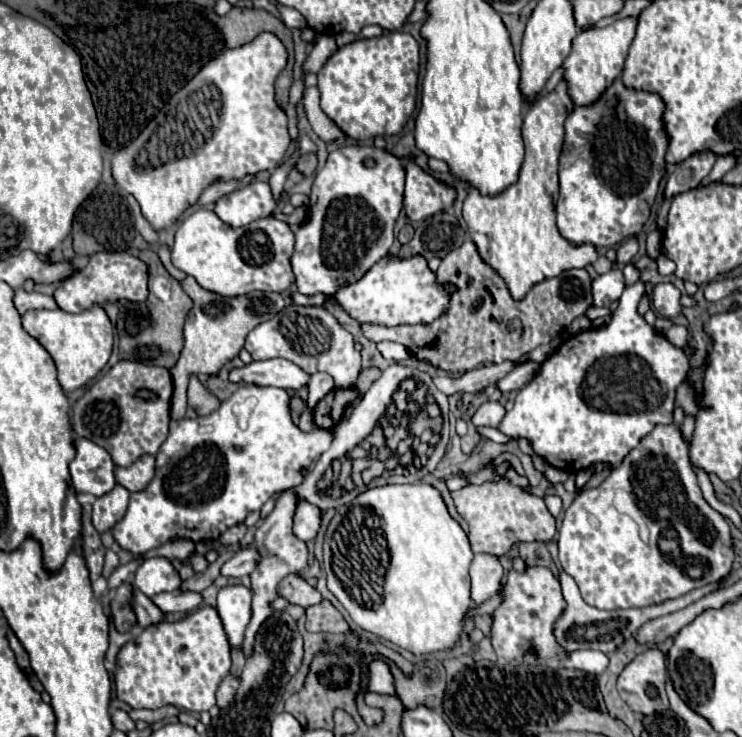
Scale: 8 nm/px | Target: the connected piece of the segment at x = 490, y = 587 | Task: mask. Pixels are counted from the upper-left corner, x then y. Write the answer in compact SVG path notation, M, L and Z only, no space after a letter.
M475 554L469 574L471 574L471 598L475 604L481 604L483 600L499 592L503 568L499 560L493 558L491 554Z

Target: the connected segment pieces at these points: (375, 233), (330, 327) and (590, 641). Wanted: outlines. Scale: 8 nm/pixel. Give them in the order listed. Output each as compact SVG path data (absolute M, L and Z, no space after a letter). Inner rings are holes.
M339 146L329 152L329 158L315 174L311 194L309 194L309 212L307 222L299 226L295 232L295 252L291 256L291 266L295 272L295 286L301 294L325 294L333 296L335 290L345 282L359 280L381 256L385 256L393 244L393 226L401 212L403 200L403 184L405 170L401 166L401 158L373 146ZM365 158L373 158L375 166L363 166Z
M291 304L271 320L255 326L245 338L245 350L253 360L285 358L299 364L307 374L327 372L334 380L335 388L353 388L361 372L361 356L355 350L353 334L347 332L339 320L325 308Z
M561 572L559 574L559 580L561 580L561 588L563 588L563 598L567 602L567 608L565 612L561 614L561 618L557 620L555 624L555 636L557 636L557 642L567 650L567 652L573 652L573 650L579 650L579 648L593 648L593 650L601 650L605 654L613 652L619 644L623 644L623 640L631 634L635 634L645 622L653 620L653 618L659 618L659 616L665 616L669 612L677 612L677 610L683 610L685 606L689 606L691 602L699 600L701 596L709 594L715 590L717 584L707 584L703 588L697 588L697 590L691 590L687 594L683 594L681 598L675 598L675 600L665 600L661 604L653 604L653 606L645 606L645 608L627 608L627 610L599 610L599 608L593 608L589 604L583 602L581 594L579 594L579 588L575 584L575 580Z

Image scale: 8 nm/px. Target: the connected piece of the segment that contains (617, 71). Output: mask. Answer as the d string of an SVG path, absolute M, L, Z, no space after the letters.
M627 16L615 20L613 24L597 30L579 32L573 40L573 48L569 58L565 60L565 78L569 82L569 96L577 106L591 106L601 98L601 94L619 78L625 70L625 58L629 54L629 46L635 38L637 18Z

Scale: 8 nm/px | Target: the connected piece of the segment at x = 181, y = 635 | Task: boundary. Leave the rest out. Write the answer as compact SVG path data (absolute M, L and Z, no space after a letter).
M203 604L181 620L147 626L119 650L115 662L117 698L127 702L131 708L161 708L171 704L189 712L203 712L215 706L217 686L221 684L221 678L229 674L229 670L231 670L231 648L223 622L215 606Z

